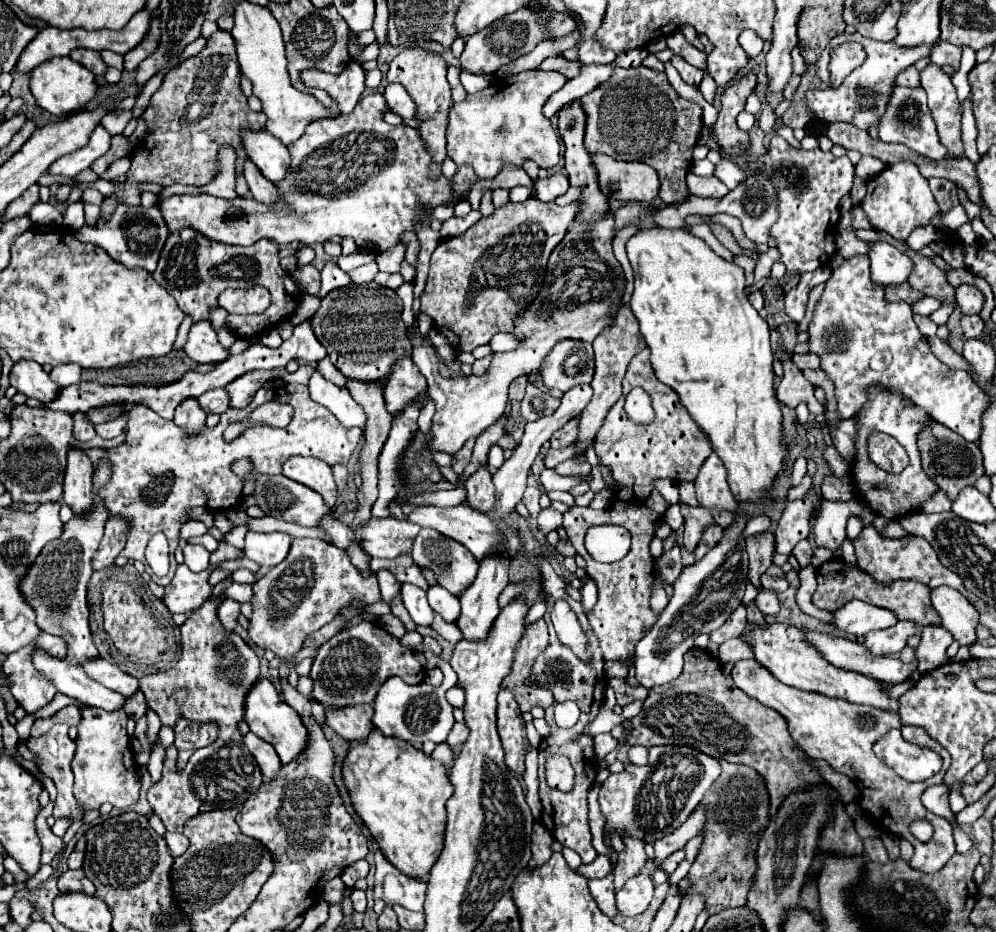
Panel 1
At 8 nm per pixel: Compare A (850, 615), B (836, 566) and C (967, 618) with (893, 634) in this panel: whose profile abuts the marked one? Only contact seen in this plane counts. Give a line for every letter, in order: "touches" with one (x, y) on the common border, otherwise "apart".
A: touches (884, 628)
B: touches (912, 621)
C: apart

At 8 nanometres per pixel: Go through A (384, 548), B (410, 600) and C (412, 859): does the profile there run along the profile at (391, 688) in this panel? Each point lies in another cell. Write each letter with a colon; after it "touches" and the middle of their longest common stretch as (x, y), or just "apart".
A: apart
B: apart
C: touches (392, 736)

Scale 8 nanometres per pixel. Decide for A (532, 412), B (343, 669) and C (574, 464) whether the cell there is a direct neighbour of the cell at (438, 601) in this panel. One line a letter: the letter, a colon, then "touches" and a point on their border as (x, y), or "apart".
A: apart
B: apart
C: apart

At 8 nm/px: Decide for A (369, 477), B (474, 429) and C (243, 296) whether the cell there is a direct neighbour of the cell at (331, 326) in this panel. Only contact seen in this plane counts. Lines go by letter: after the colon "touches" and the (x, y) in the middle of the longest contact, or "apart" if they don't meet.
A: touches (364, 380)
B: touches (411, 345)
C: apart

